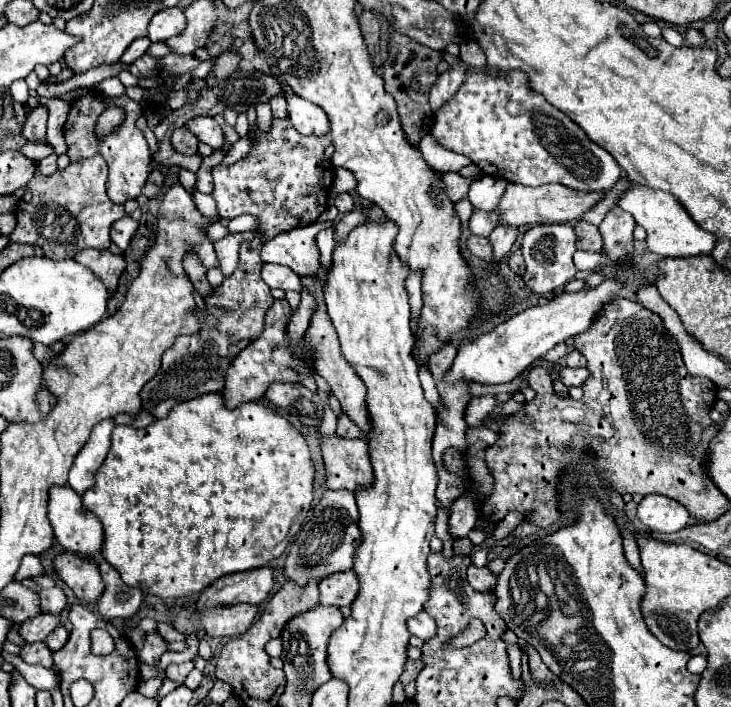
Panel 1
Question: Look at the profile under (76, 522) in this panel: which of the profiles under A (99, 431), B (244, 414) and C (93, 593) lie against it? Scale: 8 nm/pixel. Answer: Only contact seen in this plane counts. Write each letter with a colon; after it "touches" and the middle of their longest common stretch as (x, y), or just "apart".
A: touches (74, 490)
B: touches (98, 519)
C: touches (79, 555)

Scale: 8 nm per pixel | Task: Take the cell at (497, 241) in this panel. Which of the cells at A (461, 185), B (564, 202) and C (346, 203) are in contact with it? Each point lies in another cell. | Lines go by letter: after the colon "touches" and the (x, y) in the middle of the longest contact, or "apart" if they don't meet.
A: apart
B: touches (503, 224)
C: apart

